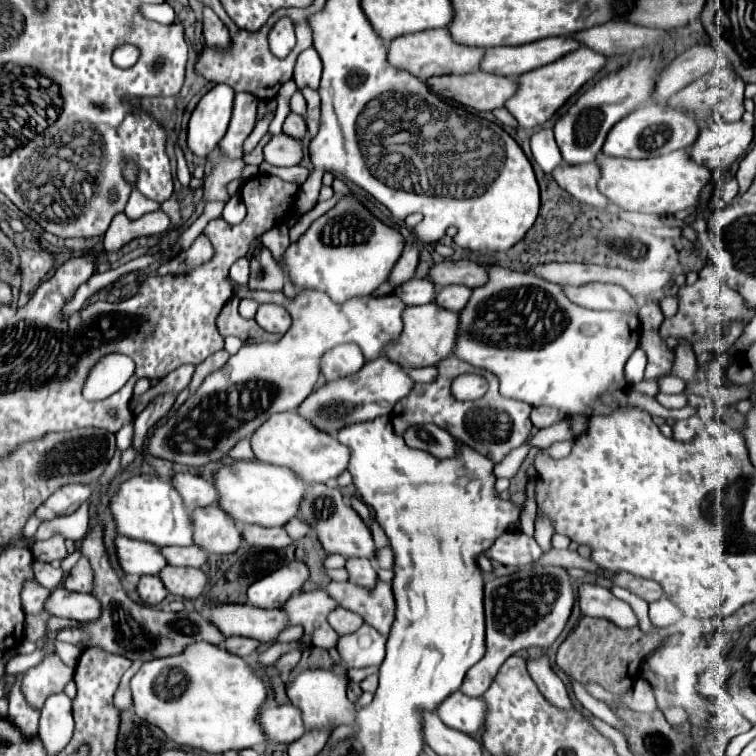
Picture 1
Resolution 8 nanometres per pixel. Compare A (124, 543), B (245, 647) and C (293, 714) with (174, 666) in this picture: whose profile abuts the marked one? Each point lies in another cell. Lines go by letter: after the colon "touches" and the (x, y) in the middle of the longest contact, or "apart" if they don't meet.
A: apart
B: touches (234, 654)
C: touches (264, 730)

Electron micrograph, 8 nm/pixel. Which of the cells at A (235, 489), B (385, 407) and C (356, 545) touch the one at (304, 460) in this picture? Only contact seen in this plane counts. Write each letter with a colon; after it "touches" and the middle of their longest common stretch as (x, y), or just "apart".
A: touches (287, 467)
B: touches (314, 424)
C: touches (320, 483)

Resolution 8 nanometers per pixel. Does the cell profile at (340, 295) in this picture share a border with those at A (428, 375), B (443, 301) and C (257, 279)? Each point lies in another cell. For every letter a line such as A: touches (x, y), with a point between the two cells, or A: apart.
A: apart
B: apart
C: touches (282, 270)

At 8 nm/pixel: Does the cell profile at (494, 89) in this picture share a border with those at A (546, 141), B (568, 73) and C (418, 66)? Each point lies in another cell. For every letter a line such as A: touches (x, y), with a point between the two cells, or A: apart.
A: apart
B: touches (514, 93)
C: touches (452, 74)

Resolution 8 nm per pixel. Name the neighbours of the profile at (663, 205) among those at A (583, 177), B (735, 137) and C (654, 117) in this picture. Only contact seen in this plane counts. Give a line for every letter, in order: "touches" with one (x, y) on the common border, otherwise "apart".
A: touches (597, 184)
B: touches (697, 162)
C: touches (642, 158)

